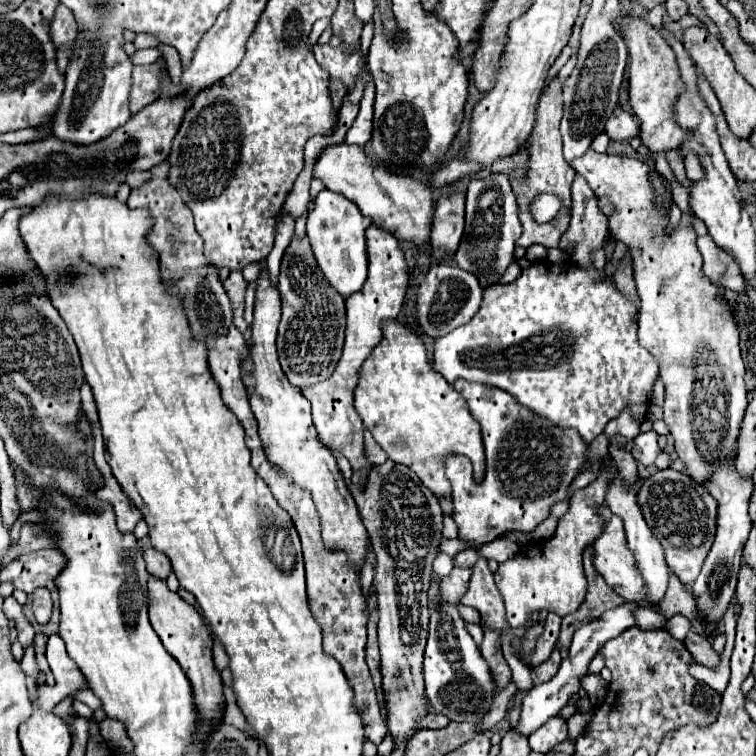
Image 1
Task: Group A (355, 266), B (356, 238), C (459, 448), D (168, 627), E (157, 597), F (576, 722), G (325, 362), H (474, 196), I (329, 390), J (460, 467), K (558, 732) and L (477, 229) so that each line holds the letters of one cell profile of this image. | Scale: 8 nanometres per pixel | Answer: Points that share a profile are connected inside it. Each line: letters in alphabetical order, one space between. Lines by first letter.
A B
C
D E
F
G
H L
I
J
K

